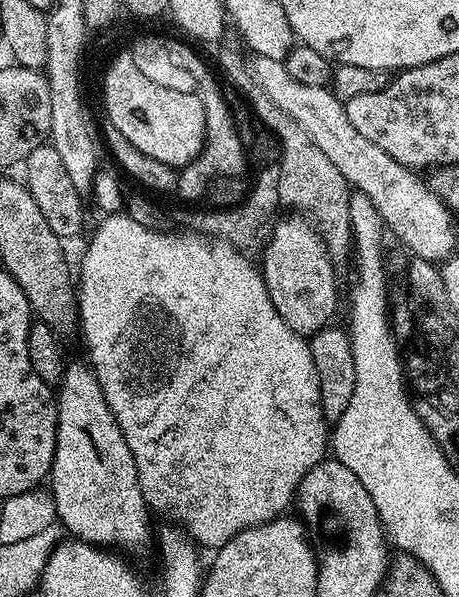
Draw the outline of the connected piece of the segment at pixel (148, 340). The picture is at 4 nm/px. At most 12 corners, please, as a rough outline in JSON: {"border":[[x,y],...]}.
{"border":[[127,214],[76,289],[154,513],[276,520],[331,432],[244,251]]}

